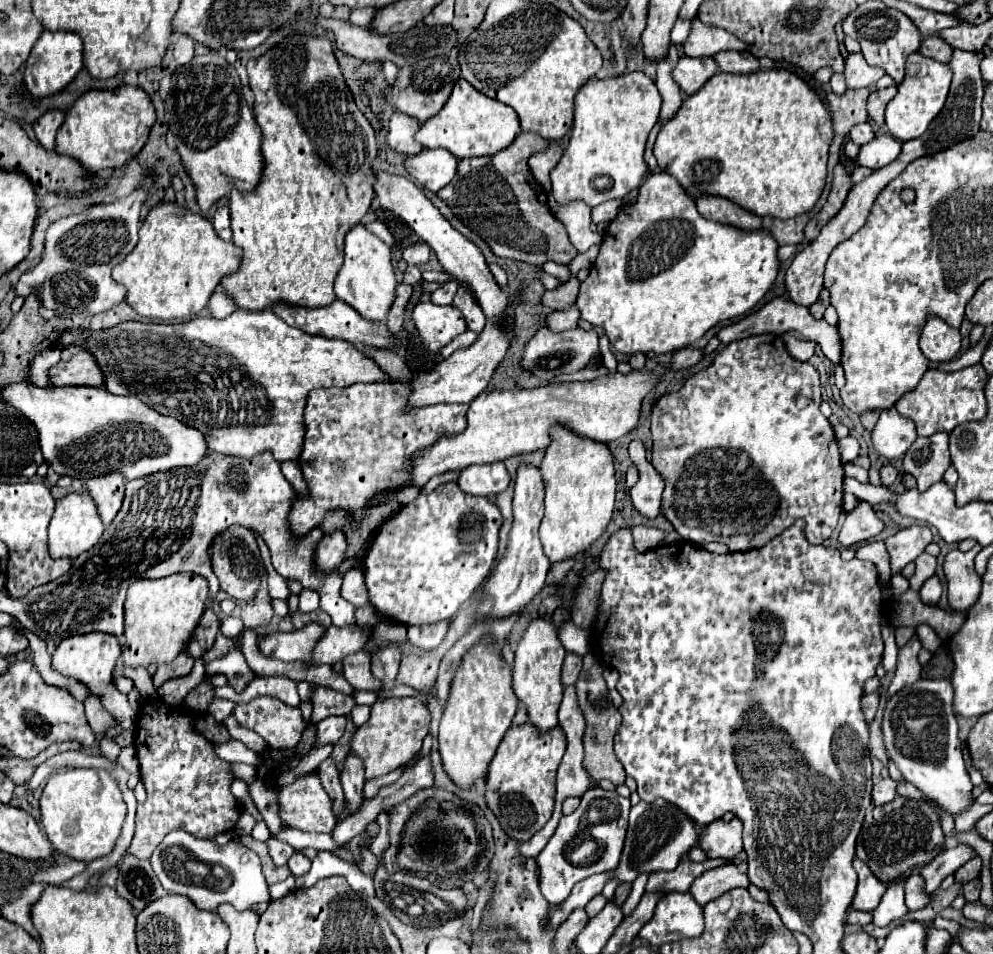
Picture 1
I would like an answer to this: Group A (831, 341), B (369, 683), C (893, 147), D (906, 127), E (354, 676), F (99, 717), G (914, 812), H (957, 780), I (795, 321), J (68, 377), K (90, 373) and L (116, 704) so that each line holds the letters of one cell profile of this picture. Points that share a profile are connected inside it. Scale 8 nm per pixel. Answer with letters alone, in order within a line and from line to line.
A I
B E
C
D
F
G
H
J K
L

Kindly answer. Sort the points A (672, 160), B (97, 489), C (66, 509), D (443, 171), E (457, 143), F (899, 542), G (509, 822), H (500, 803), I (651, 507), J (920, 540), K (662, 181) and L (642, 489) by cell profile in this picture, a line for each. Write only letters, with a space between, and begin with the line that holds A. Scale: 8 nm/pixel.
A
B
C
D
E
F J
G H
I L
K

